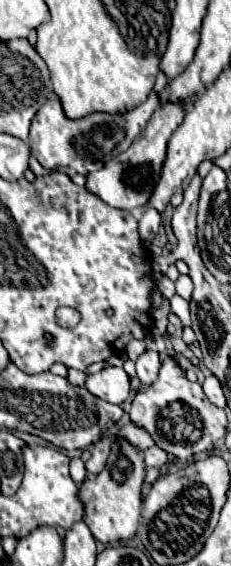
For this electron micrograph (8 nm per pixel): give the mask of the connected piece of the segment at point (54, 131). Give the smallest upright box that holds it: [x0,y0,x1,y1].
[31,72,167,177]

